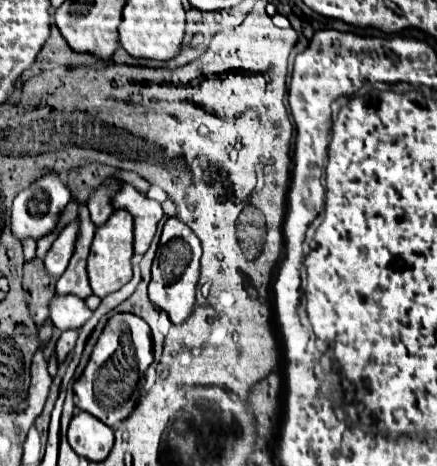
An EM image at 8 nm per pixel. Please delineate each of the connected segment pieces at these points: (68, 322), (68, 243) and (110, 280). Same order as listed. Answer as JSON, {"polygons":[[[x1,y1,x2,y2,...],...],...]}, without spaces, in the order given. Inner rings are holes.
{"polygons":[[[53,296,49,302,49,314,53,324,59,330,69,330,69,328,81,328,89,318,91,310,87,308,85,300,79,296]],[[77,220,71,222,69,226,63,228,63,232,59,234,59,238,53,242,51,250,45,256,45,270,51,278,59,278,61,272,65,272,69,258,73,254,73,244,77,238]],[[115,210,109,220,95,230,91,252,87,258,87,274,93,294,99,298,119,290,131,280,131,256,133,256,133,218,125,210]]]}

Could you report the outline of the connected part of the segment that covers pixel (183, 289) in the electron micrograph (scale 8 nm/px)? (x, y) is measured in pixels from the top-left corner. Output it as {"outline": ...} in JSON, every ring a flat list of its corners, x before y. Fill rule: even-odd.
{"outline":[[169,218,163,226,159,254,155,256,155,262,153,262,153,278,149,284,149,298,157,308,165,310,169,314,171,322,175,322,175,324,183,322,191,314,191,308,195,302,195,286,197,286,197,278,199,278,199,258,201,258,201,244,199,244,199,238,195,236,195,232,179,218],[173,240,179,240,183,246,181,258,161,260,167,244]]}

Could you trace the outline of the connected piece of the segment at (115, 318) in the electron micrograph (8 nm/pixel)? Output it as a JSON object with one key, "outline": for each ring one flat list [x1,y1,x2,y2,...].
{"outline":[[123,312,113,314,105,324,83,374,73,384,77,406,105,422,109,428,117,428,117,424,133,412,139,400,139,378,151,362,153,344,145,320]]}

